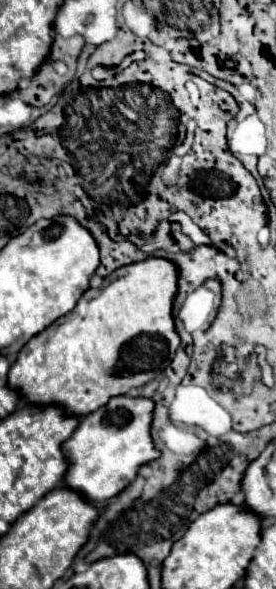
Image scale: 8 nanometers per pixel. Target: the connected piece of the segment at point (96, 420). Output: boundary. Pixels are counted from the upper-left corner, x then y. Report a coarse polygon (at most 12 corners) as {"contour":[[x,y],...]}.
{"contour":[[117,396],[63,444],[65,484],[103,504],[161,456],[151,398]]}

